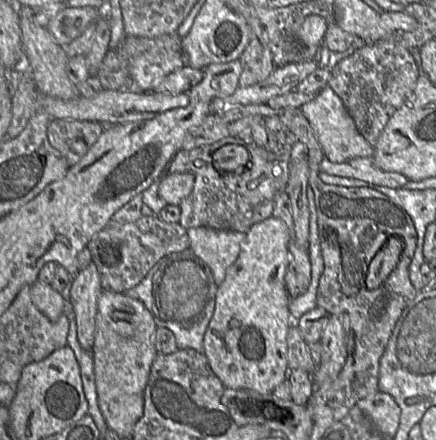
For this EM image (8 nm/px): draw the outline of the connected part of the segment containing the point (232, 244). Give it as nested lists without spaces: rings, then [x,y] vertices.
[[[200,226],[187,229],[187,235],[189,248],[210,268],[219,285],[239,255],[245,232]]]

